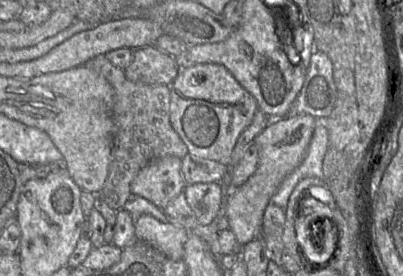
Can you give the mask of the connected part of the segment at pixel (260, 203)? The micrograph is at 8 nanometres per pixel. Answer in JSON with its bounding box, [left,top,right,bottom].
[224,115,316,246]

